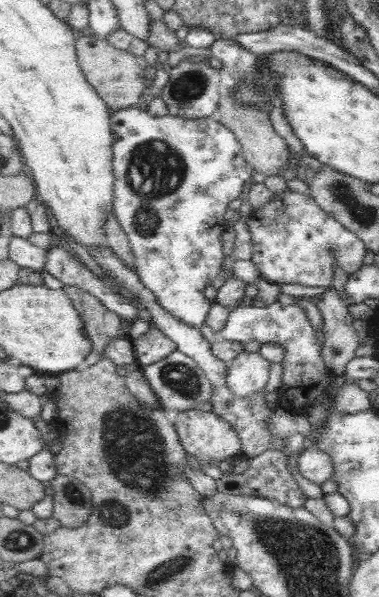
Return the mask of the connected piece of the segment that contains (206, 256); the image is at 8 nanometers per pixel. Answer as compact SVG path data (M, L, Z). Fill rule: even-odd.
M142 106L139 107L132 107L128 109L112 111L112 135L115 137L114 143L113 143L113 169L115 170L115 212L116 217L118 218L118 221L120 222L120 225L122 226L122 229L128 234L131 248L133 251L133 254L135 255L135 267L134 271L140 276L140 280L142 283L144 283L144 286L147 289L150 289L156 295L156 298L160 301L160 304L168 311L168 314L172 314L172 316L180 319L182 322L190 325L194 328L202 327L202 325L205 324L207 321L208 313L210 312L210 309L214 303L210 302L210 300L207 299L207 295L204 293L205 290L210 286L210 283L212 280L216 279L218 275L220 275L220 271L222 271L222 265L224 265L224 259L226 259L226 253L222 251L222 247L224 247L224 241L222 241L222 233L228 229L228 225L226 224L226 211L228 211L228 205L232 203L232 201L236 201L238 197L240 197L240 193L242 193L242 189L244 189L244 185L246 185L246 181L252 177L252 175L255 173L255 169L253 165L250 165L248 163L248 160L244 157L243 154L243 145L239 142L239 138L236 137L236 134L231 130L228 129L228 126L224 125L222 122L216 121L216 119L212 119L211 117L200 117L200 118L192 118L192 117L178 117L177 115L165 115L165 116L155 116L150 115L150 113L147 112L145 108Z

